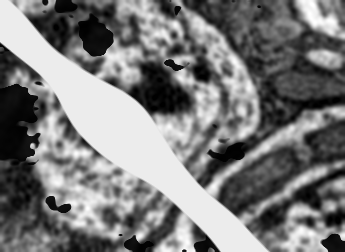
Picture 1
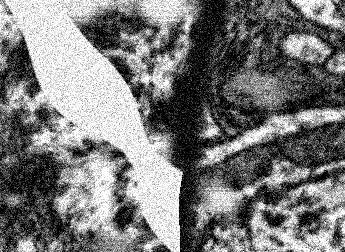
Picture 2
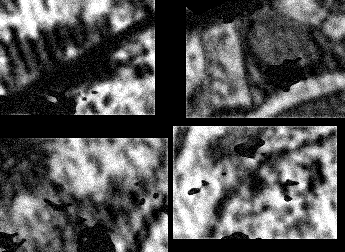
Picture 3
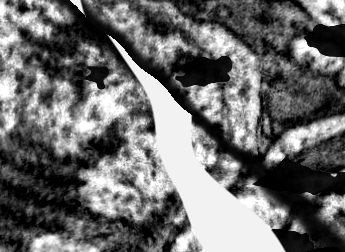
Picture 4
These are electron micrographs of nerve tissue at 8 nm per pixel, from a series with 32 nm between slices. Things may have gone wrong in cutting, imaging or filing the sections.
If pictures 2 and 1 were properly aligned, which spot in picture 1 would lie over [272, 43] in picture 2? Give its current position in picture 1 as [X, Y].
[286, 54]

